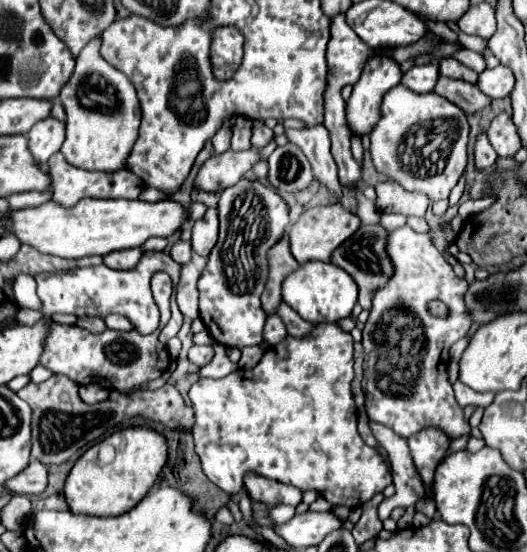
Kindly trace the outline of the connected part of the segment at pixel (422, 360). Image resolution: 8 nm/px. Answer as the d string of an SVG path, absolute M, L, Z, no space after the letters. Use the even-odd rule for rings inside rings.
M404 225L390 233L388 239L388 253L396 267L396 275L388 281L382 291L376 291L372 301L370 317L362 331L362 345L364 345L364 379L362 389L366 393L366 411L370 421L382 423L396 431L402 437L412 437L426 427L440 429L450 439L458 439L462 435L470 435L468 419L464 411L454 399L452 383L448 381L448 361L450 361L450 347L466 337L472 325L472 317L468 307L464 305L464 293L468 291L468 283L456 277L452 265L446 257L432 245L428 235L416 233L410 225ZM432 299L440 299L450 307L450 317L440 321L428 313L428 303Z

